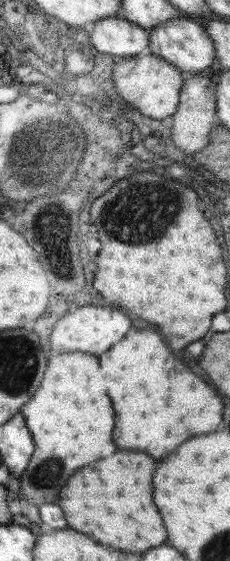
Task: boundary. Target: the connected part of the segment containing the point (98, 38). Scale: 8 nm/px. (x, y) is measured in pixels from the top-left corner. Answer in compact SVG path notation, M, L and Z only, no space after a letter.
M121 16L105 17L90 26L91 46L103 54L132 57L148 52L149 34Z

